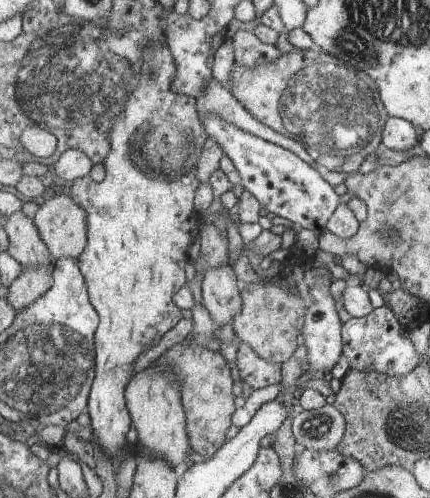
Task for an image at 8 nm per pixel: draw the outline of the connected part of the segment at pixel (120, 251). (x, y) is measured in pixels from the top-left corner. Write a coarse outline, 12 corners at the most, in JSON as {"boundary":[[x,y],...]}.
{"boundary":[[166,41],[114,122],[81,270],[101,325],[92,439],[113,463],[136,359],[178,321],[200,181],[150,179],[130,139],[188,97]]}

